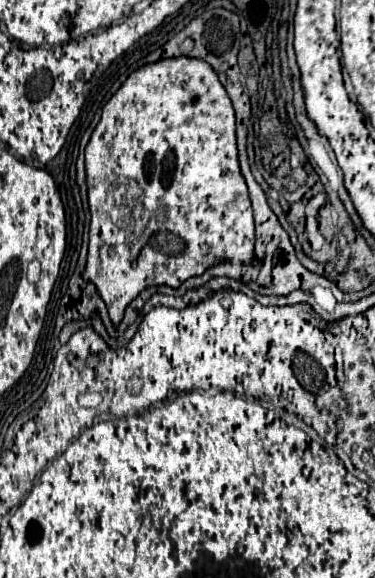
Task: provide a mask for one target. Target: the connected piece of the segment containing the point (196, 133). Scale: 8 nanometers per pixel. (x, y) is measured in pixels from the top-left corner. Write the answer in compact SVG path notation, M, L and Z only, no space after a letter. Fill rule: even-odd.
M164 59L152 65L144 65L138 71L134 71L126 83L114 93L114 97L104 105L102 119L96 125L88 145L86 145L86 185L88 185L88 201L90 201L90 245L88 245L88 261L84 279L92 281L98 287L100 297L104 299L110 319L114 325L122 321L126 305L146 287L150 285L170 285L178 287L182 281L186 281L192 275L202 275L210 265L216 265L222 259L228 259L232 263L252 263L254 259L254 217L250 211L250 197L248 187L242 179L240 167L238 167L238 151L236 151L236 125L234 125L234 109L228 99L226 89L218 81L218 75L214 75L212 67L208 63L202 63L202 59ZM176 241L182 241L182 245L176 245Z

